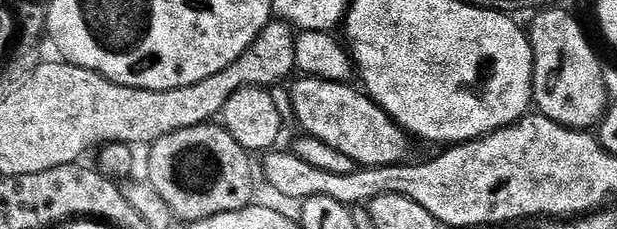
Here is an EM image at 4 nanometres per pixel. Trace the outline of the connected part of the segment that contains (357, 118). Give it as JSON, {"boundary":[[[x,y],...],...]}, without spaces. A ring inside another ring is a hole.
{"boundary":[[[310,77],[296,78],[296,83],[291,87],[291,107],[295,110],[295,119],[303,126],[306,134],[325,141],[325,145],[333,145],[340,153],[345,153],[360,168],[393,166],[402,164],[411,151],[412,140],[402,127],[398,127],[391,118],[371,100],[371,96],[362,90],[354,91],[347,83],[334,83],[324,79]]]}

